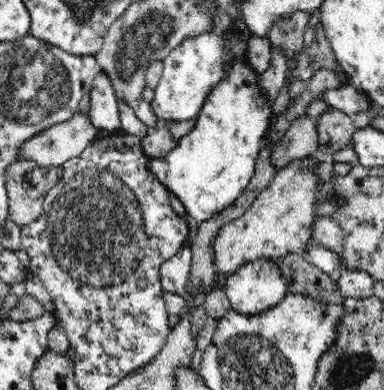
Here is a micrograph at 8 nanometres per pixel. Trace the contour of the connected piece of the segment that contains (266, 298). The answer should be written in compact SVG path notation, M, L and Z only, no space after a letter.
M263 259L246 263L236 272L227 275L225 292L234 311L251 316L264 313L280 303L288 292L288 284L278 263Z

